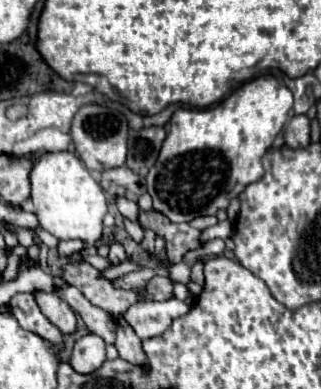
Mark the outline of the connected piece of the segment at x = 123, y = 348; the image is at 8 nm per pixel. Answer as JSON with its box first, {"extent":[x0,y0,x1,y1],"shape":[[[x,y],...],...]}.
{"extent":[115,319,145,365],"shape":[[[117,319],[117,341],[115,347],[119,351],[119,357],[123,357],[129,363],[139,363],[145,365],[145,353],[141,347],[141,339],[137,339],[133,327],[129,327],[129,323],[125,323],[125,319]]]}

